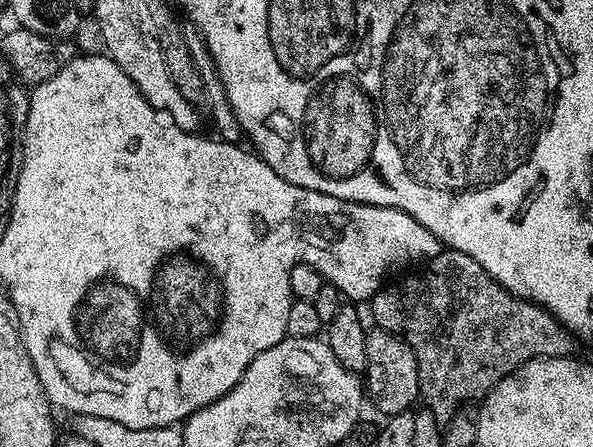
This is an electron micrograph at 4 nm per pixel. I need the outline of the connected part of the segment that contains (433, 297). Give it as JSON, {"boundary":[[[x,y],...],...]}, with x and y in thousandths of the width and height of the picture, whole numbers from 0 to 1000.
{"boundary":[[[745,557],[715,588],[713,600],[685,611],[678,622],[683,624],[671,640],[651,638],[626,669],[634,736],[669,747],[696,781],[707,823],[708,897],[747,957],[755,953],[776,908],[816,890],[841,850],[868,832],[884,810],[899,801],[949,801],[968,790],[970,758],[938,707],[890,667],[870,667],[781,564]]]}

